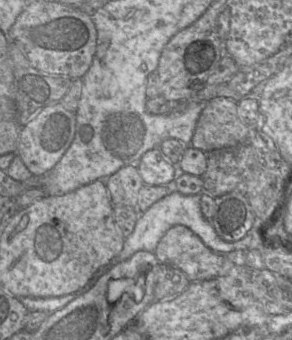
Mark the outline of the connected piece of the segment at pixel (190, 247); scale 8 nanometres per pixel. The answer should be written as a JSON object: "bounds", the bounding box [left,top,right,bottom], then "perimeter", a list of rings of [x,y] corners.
{"bounds":[155,225,246,282],"perimeter":[[[175,225],[159,241],[155,256],[160,263],[173,265],[182,270],[191,282],[210,280],[224,276],[237,266],[245,266],[246,251],[214,252],[188,227]]]}

